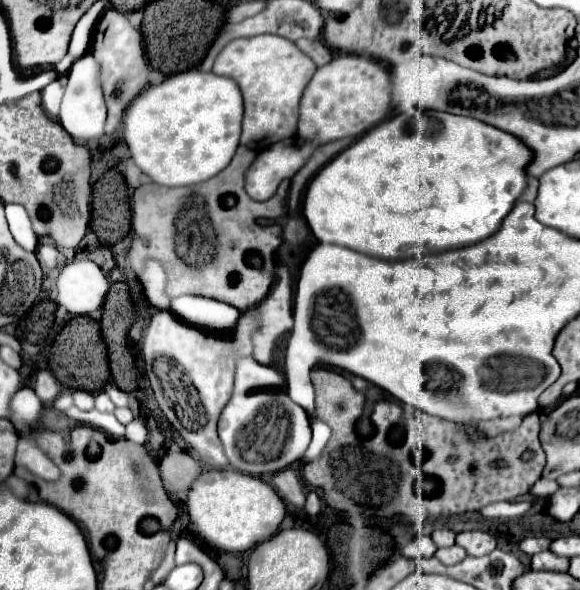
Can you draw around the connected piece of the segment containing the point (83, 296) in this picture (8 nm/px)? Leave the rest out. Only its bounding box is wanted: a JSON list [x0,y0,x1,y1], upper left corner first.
[57,259,109,315]

